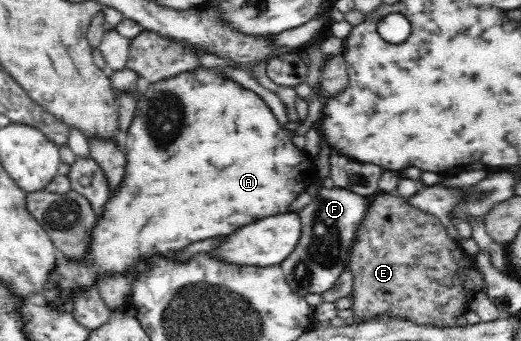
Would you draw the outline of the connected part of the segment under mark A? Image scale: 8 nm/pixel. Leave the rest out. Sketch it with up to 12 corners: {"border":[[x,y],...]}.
{"border":[[202,65],[138,95],[96,276],[288,213],[318,181],[262,97]]}

